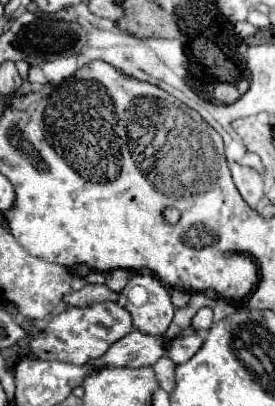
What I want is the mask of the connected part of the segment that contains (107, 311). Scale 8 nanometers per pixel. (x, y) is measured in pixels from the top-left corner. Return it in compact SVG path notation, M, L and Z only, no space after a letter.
M100 302L88 308L66 308L64 312L50 318L48 326L40 332L36 340L32 340L30 348L40 360L58 360L66 364L82 366L88 360L100 358L106 350L132 332L132 316L126 308L118 306L116 302Z

